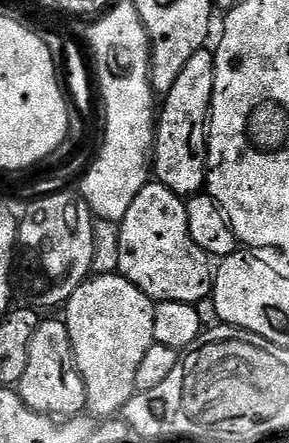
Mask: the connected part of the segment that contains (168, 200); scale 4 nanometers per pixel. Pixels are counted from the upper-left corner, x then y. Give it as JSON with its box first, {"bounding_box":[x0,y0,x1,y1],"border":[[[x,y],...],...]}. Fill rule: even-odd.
{"bounding_box":[117,181,214,303],"border":[[[150,181],[134,197],[126,217],[118,224],[117,272],[153,301],[197,303],[212,293],[214,267],[210,256],[190,237],[188,204],[159,181]]]}

